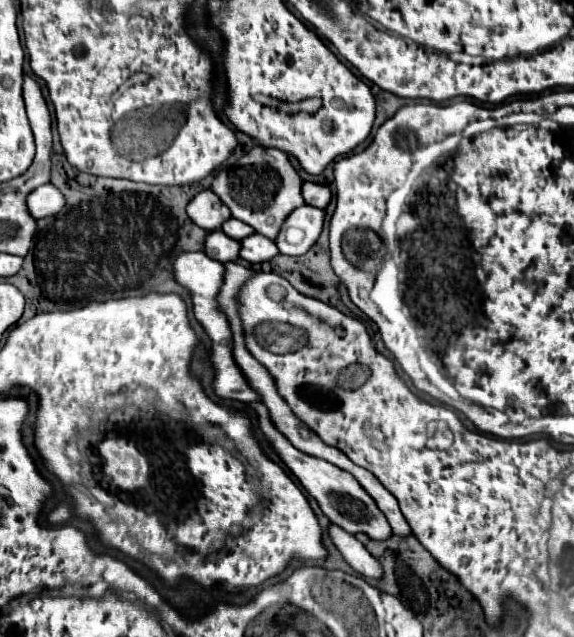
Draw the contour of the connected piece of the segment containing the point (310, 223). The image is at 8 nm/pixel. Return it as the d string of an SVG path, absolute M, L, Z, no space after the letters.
M300 206L284 222L284 230L280 230L276 238L276 246L280 254L302 256L306 254L322 234L326 212L316 206Z

